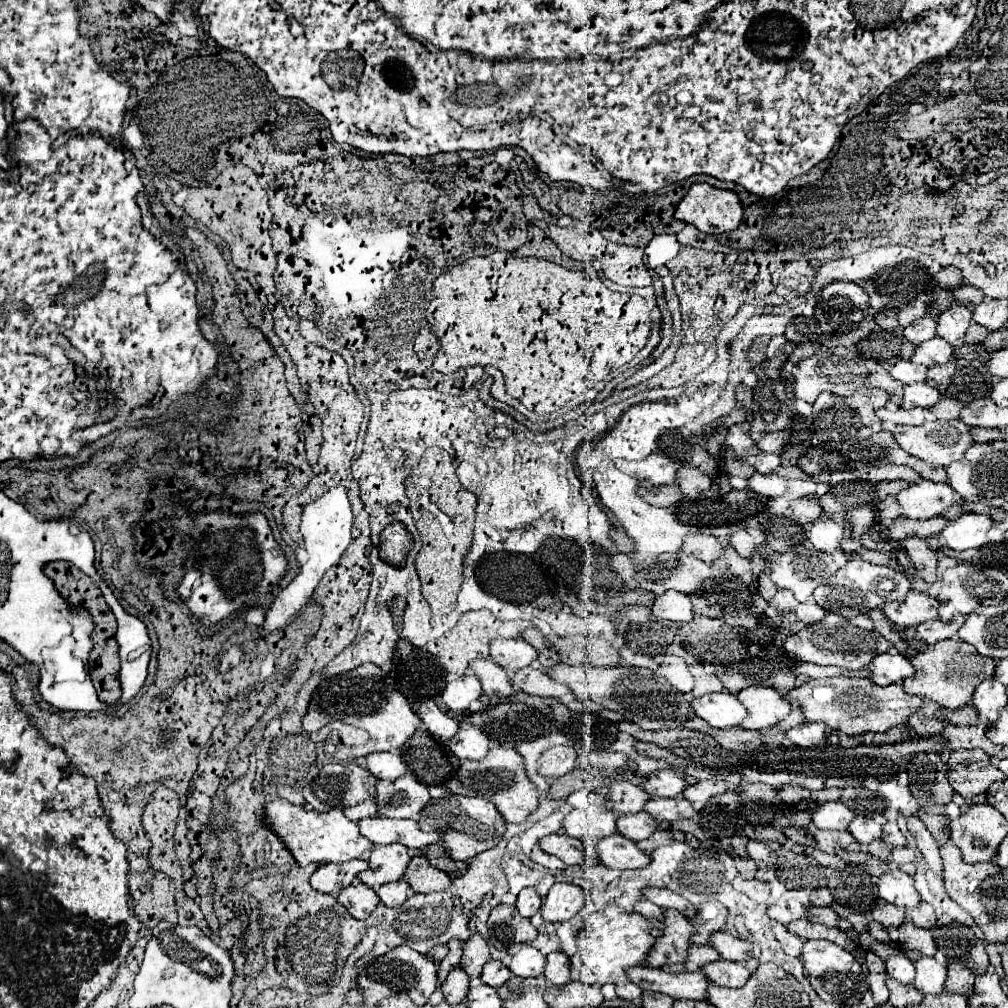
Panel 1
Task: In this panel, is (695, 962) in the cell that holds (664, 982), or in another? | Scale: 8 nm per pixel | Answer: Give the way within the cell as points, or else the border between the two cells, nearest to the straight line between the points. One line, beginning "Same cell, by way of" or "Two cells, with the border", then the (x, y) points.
Two cells, with the border (662, 968), (664, 971), (667, 971), (668, 973), (675, 974), (687, 972), (695, 973), (696, 971), (702, 970)

